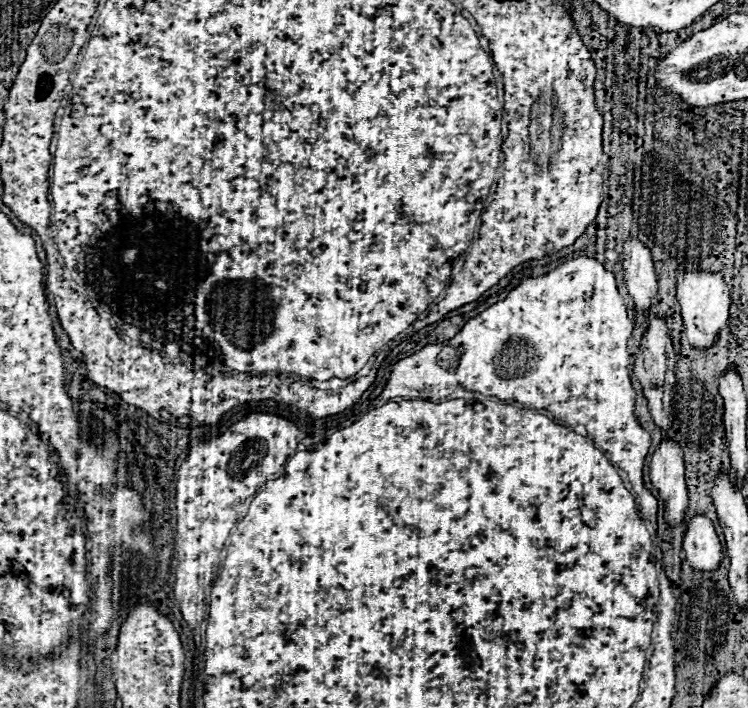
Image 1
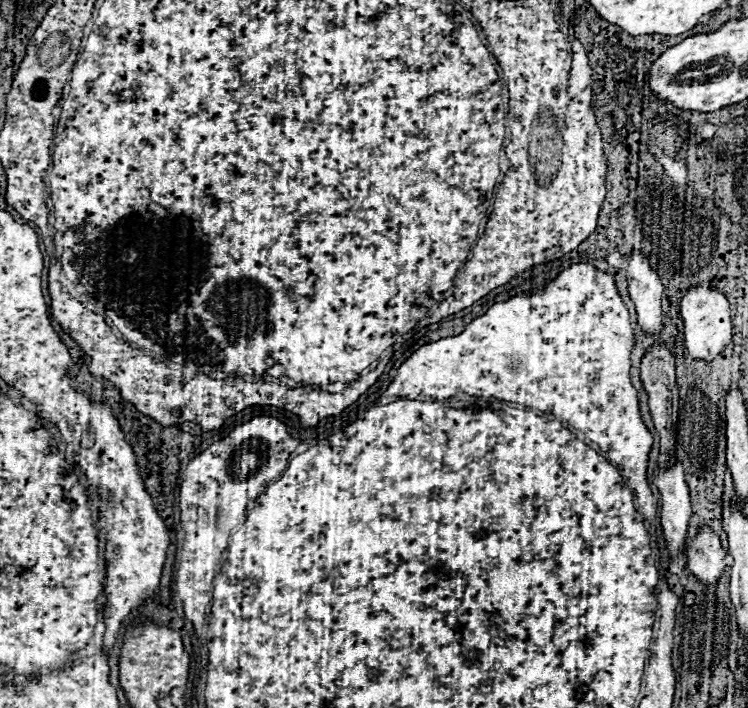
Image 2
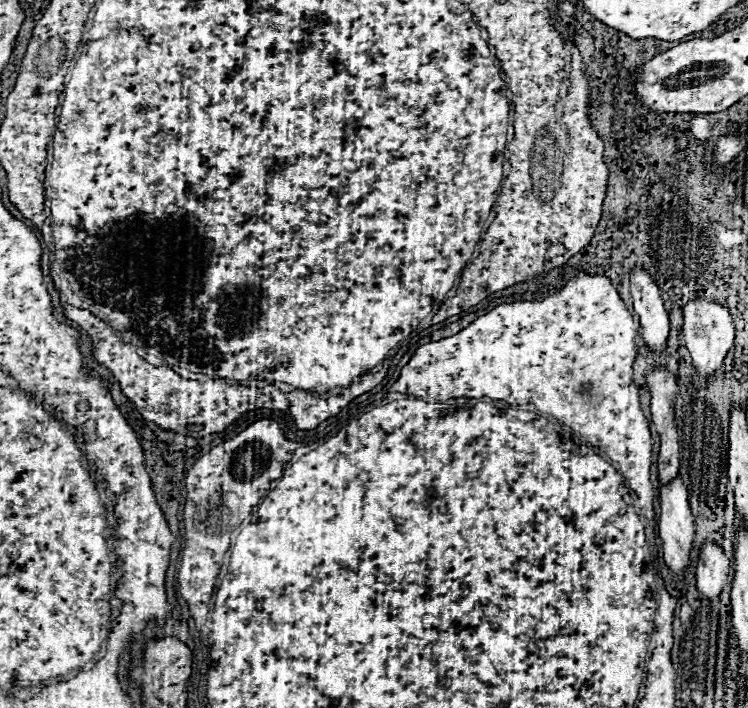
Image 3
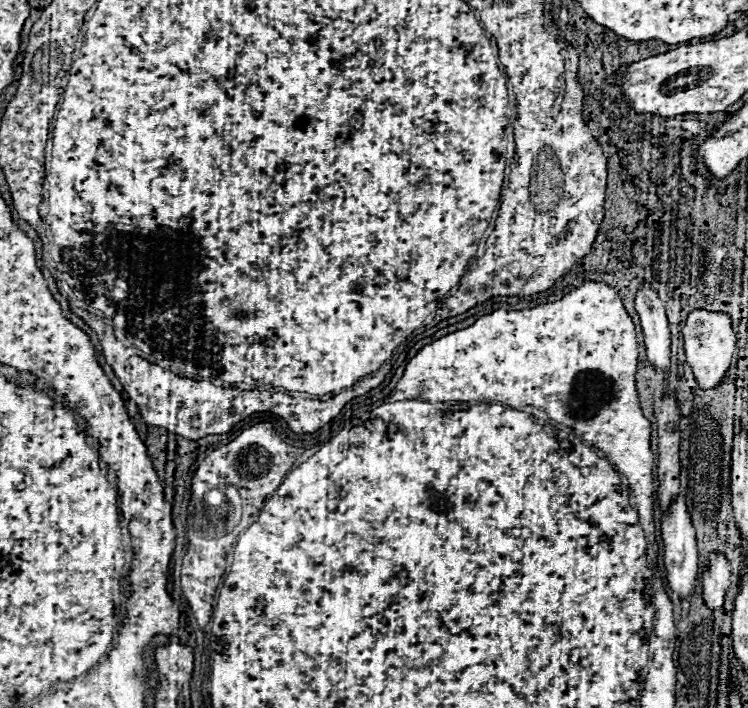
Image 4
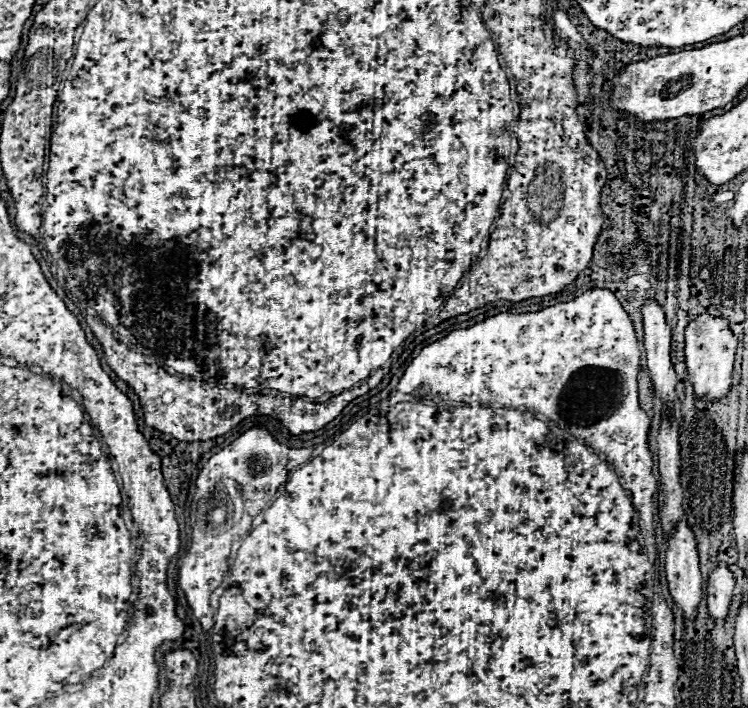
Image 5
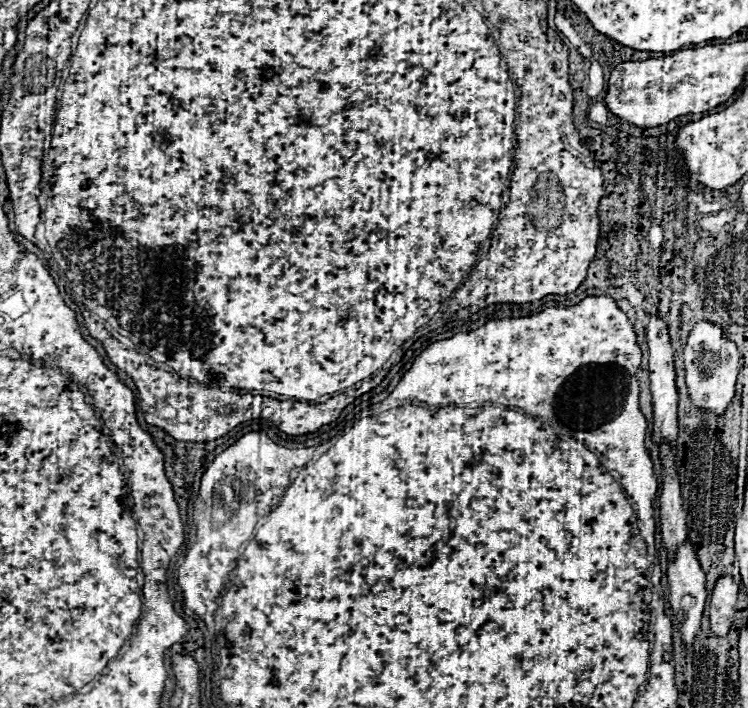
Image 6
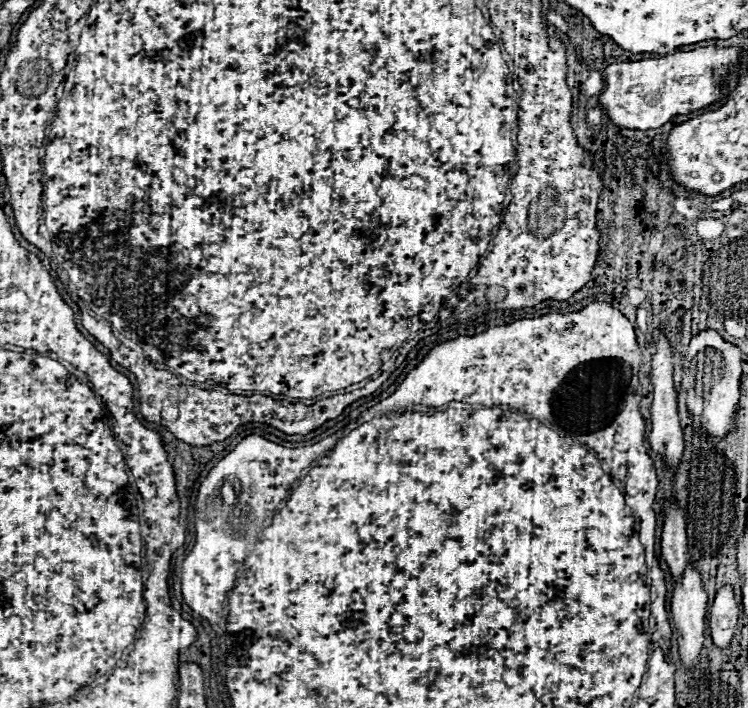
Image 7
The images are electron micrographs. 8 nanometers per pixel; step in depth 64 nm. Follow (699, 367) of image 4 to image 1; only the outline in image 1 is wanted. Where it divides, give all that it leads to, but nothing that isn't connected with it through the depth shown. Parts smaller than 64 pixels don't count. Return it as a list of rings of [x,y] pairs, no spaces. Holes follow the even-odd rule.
[[[682,272],[682,278],[678,278],[676,298],[682,310],[688,342],[696,350],[706,350],[714,346],[714,340],[720,336],[722,328],[728,328],[730,318],[730,292],[724,284],[724,278],[712,272]]]

